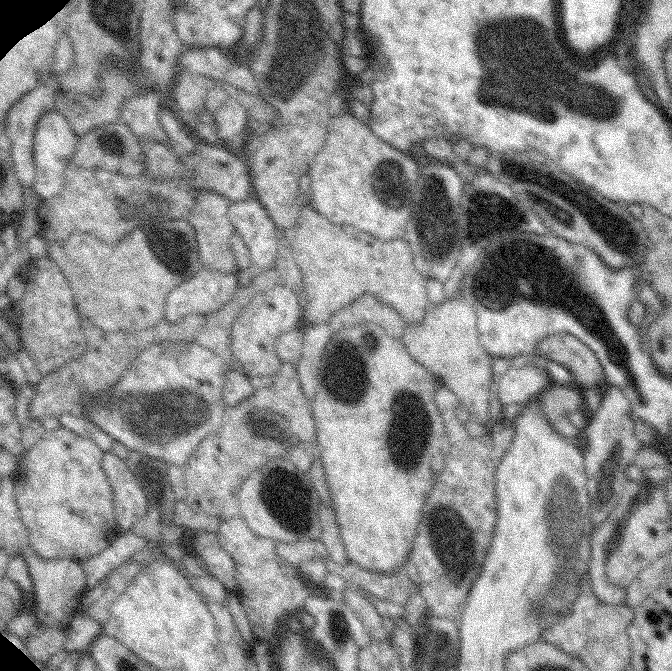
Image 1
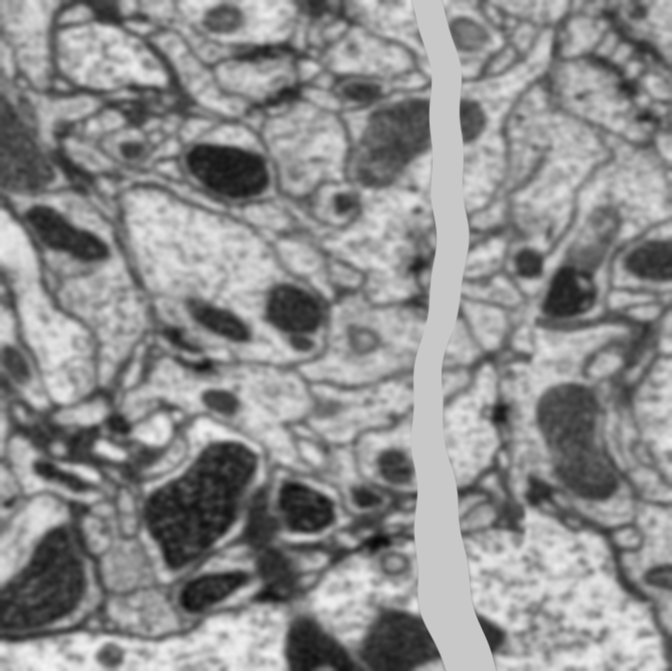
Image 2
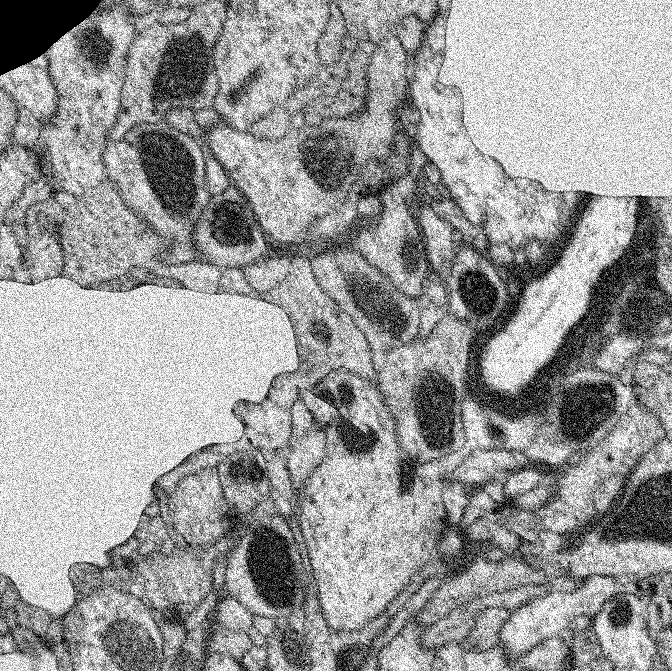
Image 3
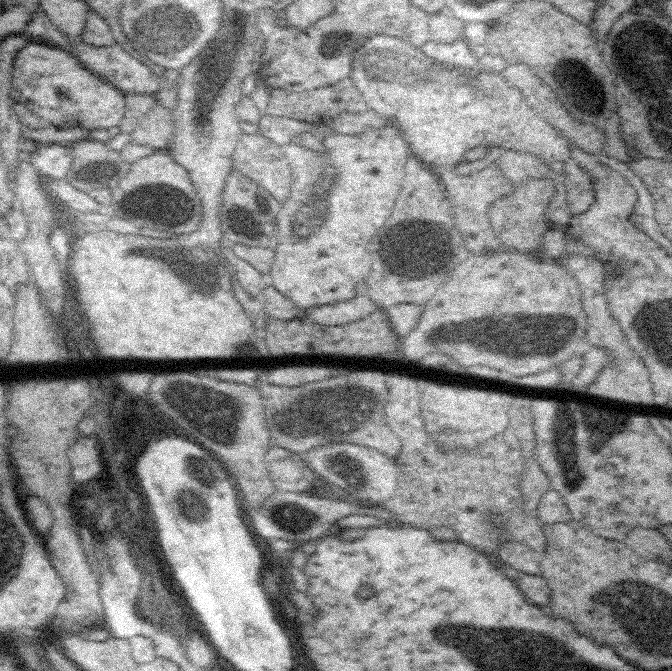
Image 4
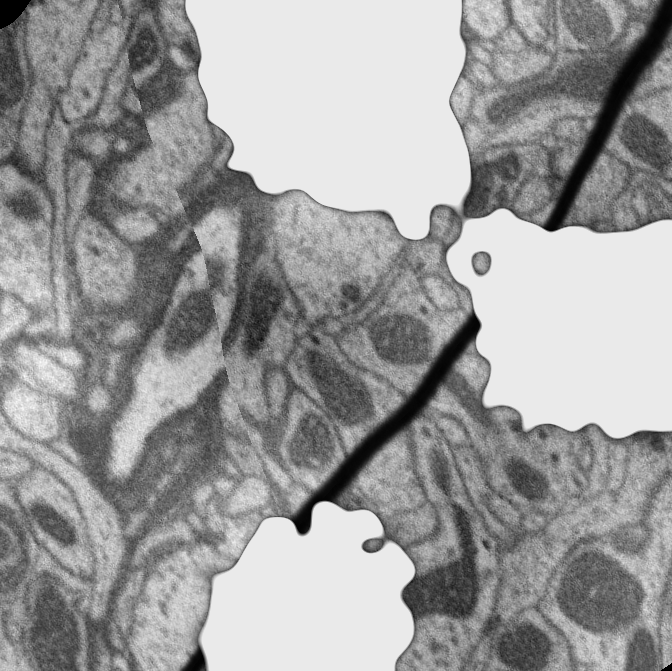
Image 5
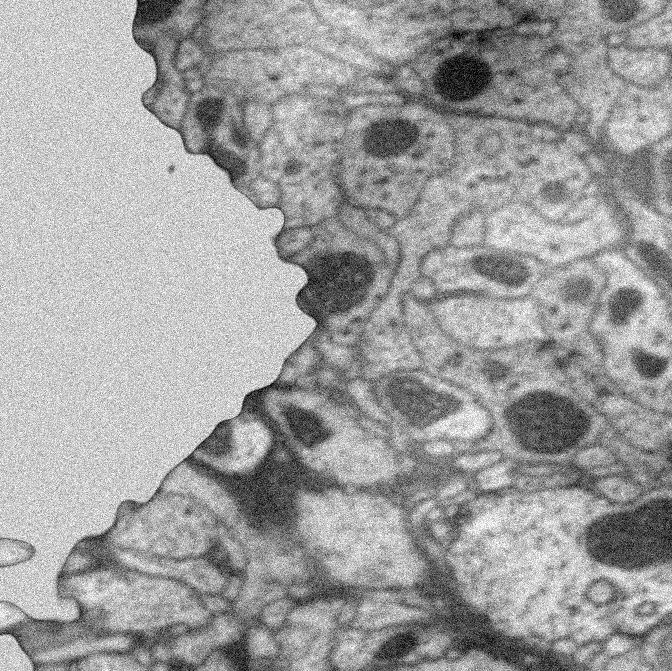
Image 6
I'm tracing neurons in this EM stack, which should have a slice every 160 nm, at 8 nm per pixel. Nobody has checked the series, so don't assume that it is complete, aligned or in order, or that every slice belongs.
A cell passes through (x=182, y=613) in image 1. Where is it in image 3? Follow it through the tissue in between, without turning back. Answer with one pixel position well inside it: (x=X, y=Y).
(x=115, y=646)

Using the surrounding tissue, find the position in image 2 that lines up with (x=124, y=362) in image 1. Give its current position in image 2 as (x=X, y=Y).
(x=508, y=155)

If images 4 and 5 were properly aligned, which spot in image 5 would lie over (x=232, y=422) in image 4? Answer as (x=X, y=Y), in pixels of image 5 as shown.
(x=273, y=325)

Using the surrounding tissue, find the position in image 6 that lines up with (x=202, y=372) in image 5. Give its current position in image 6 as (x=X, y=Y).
(x=299, y=482)

